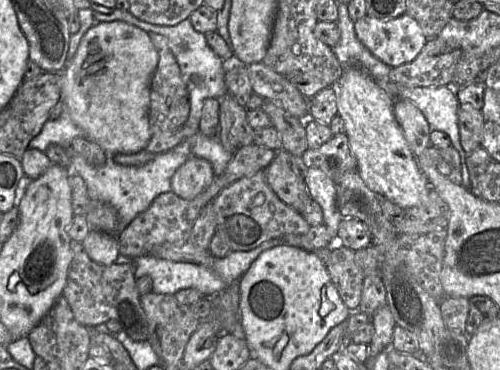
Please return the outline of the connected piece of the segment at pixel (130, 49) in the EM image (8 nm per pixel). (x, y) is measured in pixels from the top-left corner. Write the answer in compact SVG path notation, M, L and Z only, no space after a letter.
M123 21L96 22L82 38L75 56L68 62L63 71L60 72L61 101L67 108L72 121L81 128L85 138L99 145L107 154L136 154L146 149L151 139L149 122L150 85L158 65L158 60L158 52L146 31Z

